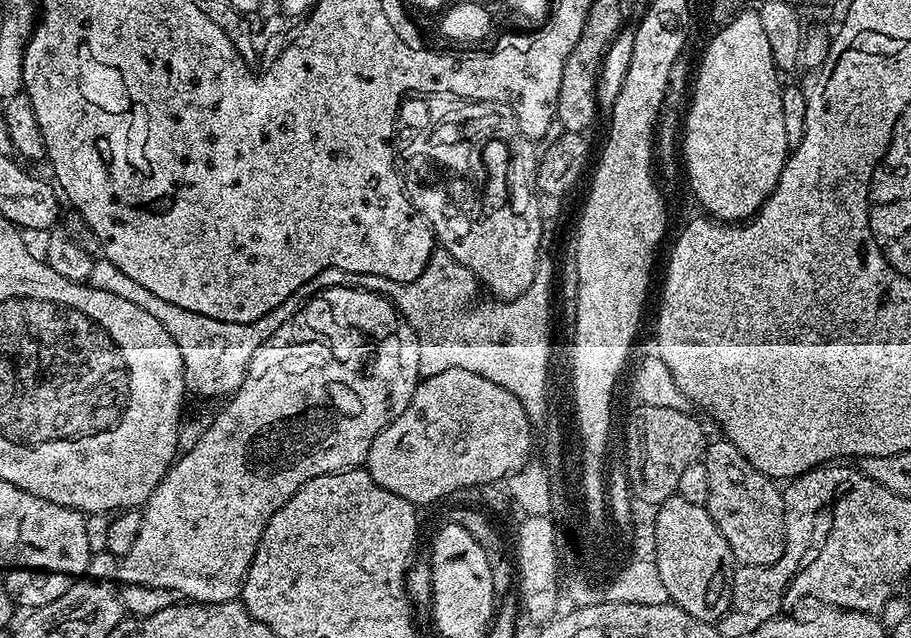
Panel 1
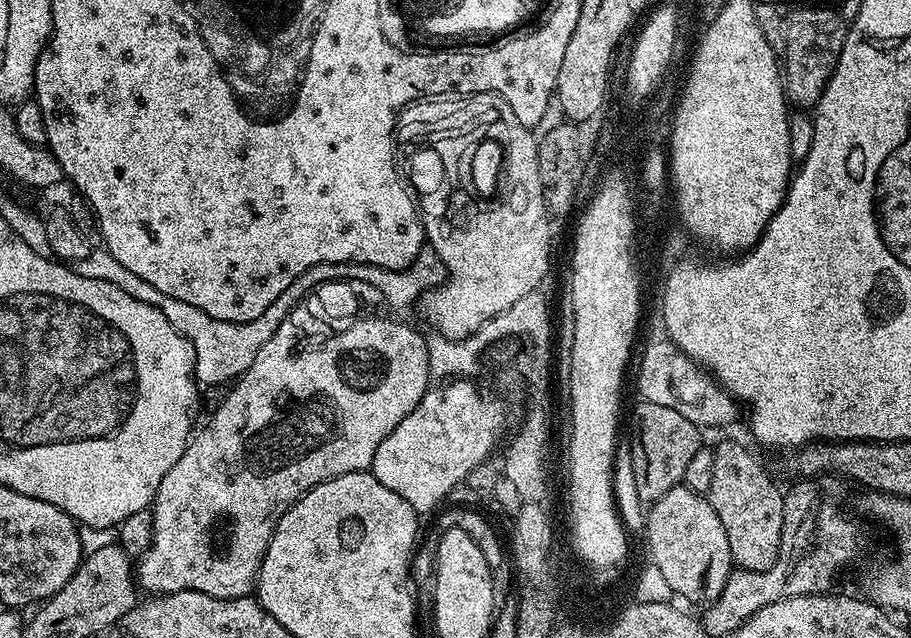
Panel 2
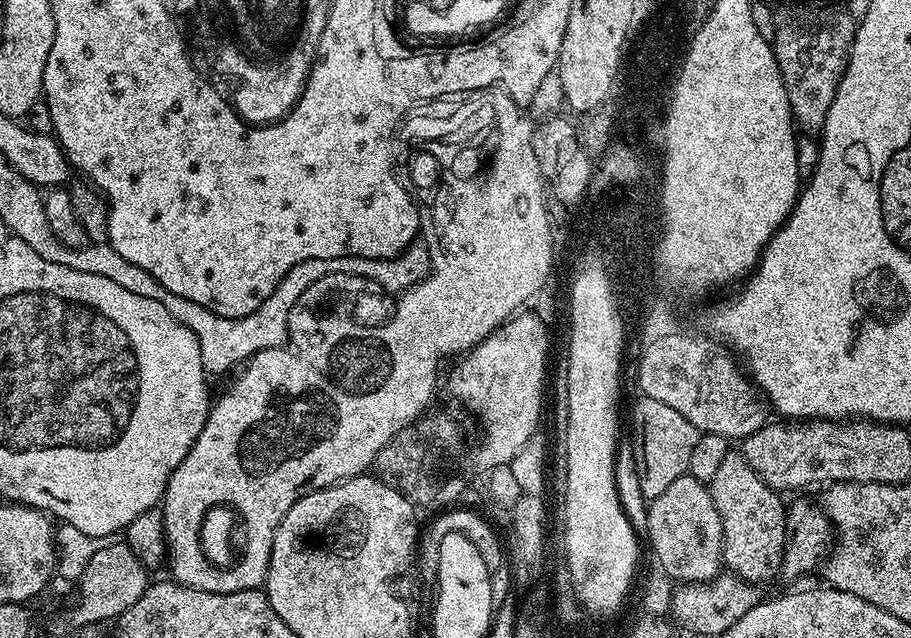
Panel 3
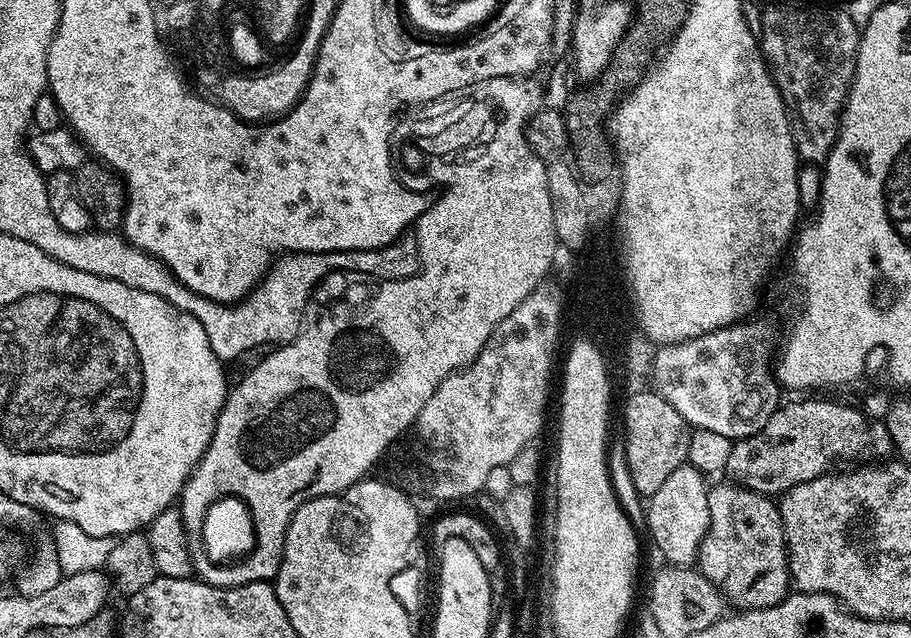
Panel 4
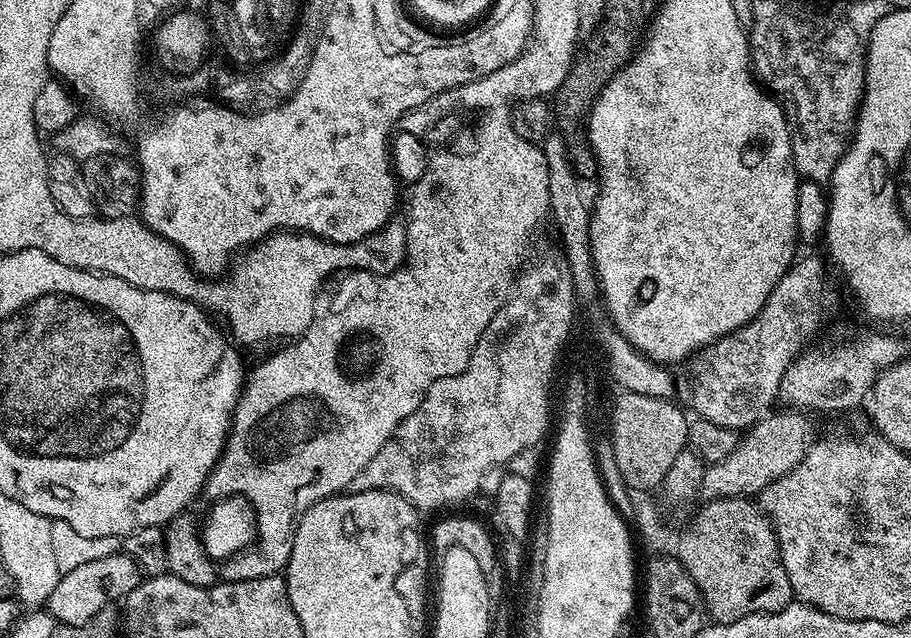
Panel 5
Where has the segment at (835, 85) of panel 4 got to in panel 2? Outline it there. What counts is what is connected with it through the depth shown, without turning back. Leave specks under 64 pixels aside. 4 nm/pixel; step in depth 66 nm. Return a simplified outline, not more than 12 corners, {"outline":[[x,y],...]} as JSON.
{"outline":[[828,8],[787,13],[782,79],[797,109],[820,101],[846,20]]}

